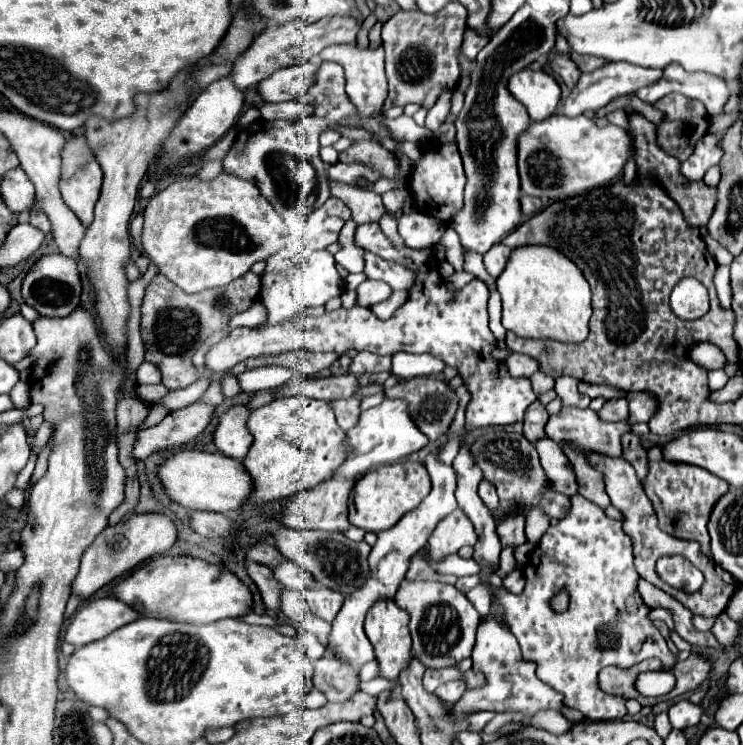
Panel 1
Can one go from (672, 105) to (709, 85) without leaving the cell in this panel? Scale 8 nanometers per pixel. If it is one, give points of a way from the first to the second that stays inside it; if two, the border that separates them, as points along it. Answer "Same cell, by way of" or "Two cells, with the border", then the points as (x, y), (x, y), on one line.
Two cells, with the border (654, 106), (661, 98), (677, 93), (687, 98), (701, 101), (709, 115)

